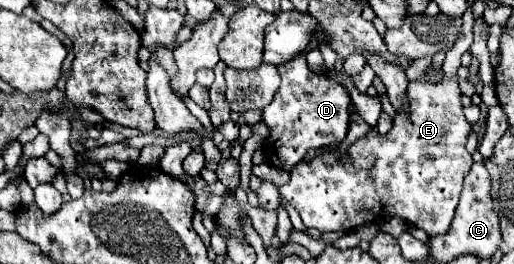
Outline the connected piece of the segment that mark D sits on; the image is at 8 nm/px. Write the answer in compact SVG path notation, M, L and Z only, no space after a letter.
M305 55L277 65L281 85L273 101L263 109L263 121L269 127L269 137L263 143L263 153L271 165L289 171L297 161L305 157L309 149L329 147L333 141L341 141L349 127L349 93L327 73L313 73L307 67Z

